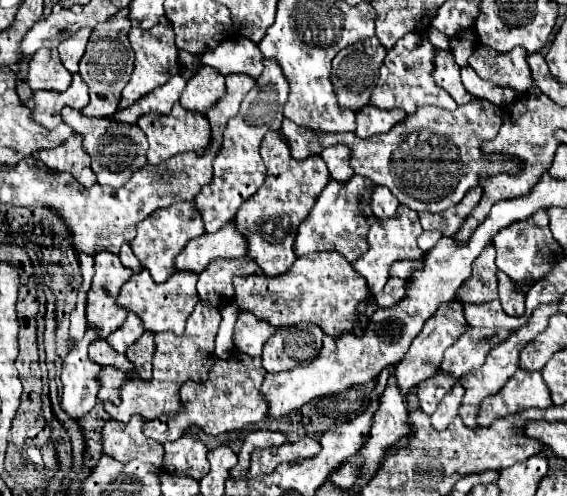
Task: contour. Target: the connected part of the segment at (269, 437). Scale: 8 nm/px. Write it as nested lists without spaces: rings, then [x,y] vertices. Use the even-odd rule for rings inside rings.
[[[251,431],[245,439],[245,443],[243,443],[243,449],[239,451],[239,463],[247,465],[247,469],[249,469],[253,449],[269,449],[269,447],[279,447],[283,443],[287,443],[287,437],[283,433],[277,433],[277,431]]]

